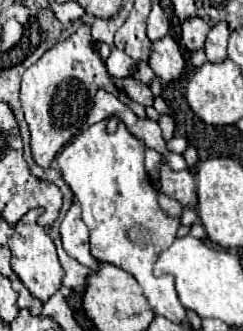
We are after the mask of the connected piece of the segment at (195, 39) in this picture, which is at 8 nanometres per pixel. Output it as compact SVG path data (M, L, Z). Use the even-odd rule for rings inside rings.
M192 18L182 24L182 42L190 52L196 52L204 46L210 26L202 18Z

